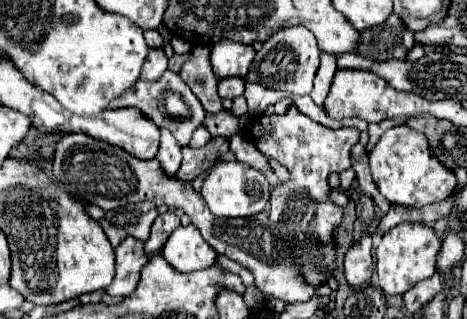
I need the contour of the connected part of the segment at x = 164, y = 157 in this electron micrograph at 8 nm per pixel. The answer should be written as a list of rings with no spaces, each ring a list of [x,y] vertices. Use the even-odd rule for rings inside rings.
[[[165,128],[161,130],[161,144],[159,144],[157,160],[161,162],[167,174],[175,174],[177,168],[181,166],[181,146],[177,144],[177,140],[173,140],[173,136],[169,136],[169,132],[165,132]]]

